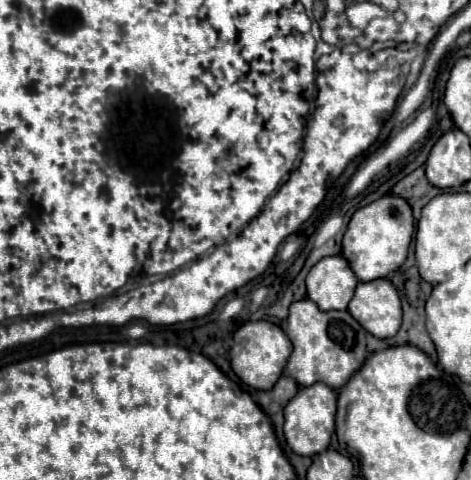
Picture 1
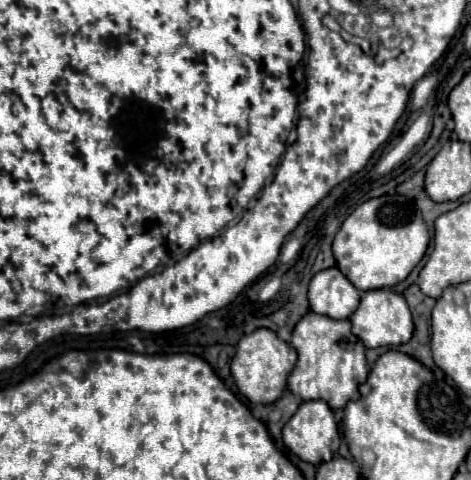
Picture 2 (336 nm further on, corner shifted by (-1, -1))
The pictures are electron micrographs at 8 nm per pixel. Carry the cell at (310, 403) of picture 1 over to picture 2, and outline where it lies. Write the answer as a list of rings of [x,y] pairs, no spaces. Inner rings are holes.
[[[310,400],[310,402],[302,402],[298,412],[288,420],[288,424],[282,430],[282,438],[284,438],[284,446],[296,454],[300,460],[310,462],[310,464],[322,464],[326,460],[330,460],[338,446],[340,446],[340,434],[338,434],[338,426],[334,420],[332,410],[328,408],[326,402],[322,400]]]

